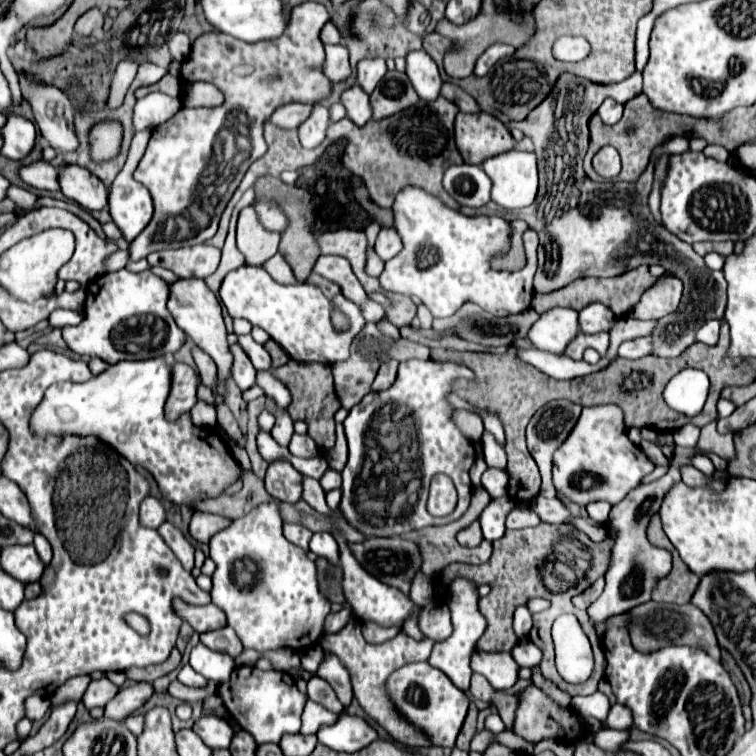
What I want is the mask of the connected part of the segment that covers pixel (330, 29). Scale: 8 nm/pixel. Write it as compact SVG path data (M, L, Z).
M328 21L321 30L320 38L325 45L329 45L340 43L342 37L332 21Z

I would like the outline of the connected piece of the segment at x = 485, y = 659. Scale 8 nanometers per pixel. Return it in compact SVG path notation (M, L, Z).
M476 650L472 656L472 670L482 674L496 690L508 690L518 682L520 666L510 654L490 654Z

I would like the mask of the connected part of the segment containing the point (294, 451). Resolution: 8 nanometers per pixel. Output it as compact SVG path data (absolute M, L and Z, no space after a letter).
M294 434L288 450L290 450L292 456L300 456L300 458L314 458L314 456L318 456L318 446L316 446L316 442L310 436Z

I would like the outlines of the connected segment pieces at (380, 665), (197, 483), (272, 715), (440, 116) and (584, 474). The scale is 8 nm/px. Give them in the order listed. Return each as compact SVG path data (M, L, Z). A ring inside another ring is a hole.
M350 620L340 632L336 634L324 634L320 638L320 646L324 646L324 650L336 654L342 664L350 670L350 678L352 678L352 688L354 688L354 696L358 700L358 704L362 706L362 710L374 718L394 740L412 746L412 748L430 748L432 742L426 734L422 734L420 728L412 726L412 722L408 722L400 710L396 708L396 704L392 702L390 694L386 692L386 680L390 678L392 672L396 672L398 668L410 664L410 662L424 662L428 660L430 652L432 652L432 638L424 638L424 640L412 640L410 636L406 636L404 632L400 632L396 638L382 642L382 644L368 644L362 636L362 624L360 620Z
M170 356L120 361L84 384L54 384L34 410L30 426L36 434L98 436L132 464L144 466L156 478L162 496L170 502L190 506L198 496L218 496L226 486L238 480L242 468L232 458L216 428L209 432L205 430L209 427L194 427L190 413L185 429L166 422L164 404L172 386L172 364L174 360Z
M238 666L234 668L228 682L218 684L218 696L222 698L232 718L240 724L240 728L250 732L258 744L280 744L284 734L298 734L300 730L300 716L306 698L296 688L294 678L286 672L264 672L256 666Z
M440 96L436 102L418 100L416 106L402 114L380 122L372 120L364 128L356 126L348 118L332 122L328 134L344 134L348 138L344 166L364 178L368 192L378 206L392 208L396 194L404 190L404 186L420 186L428 194L440 198L448 208L458 210L458 202L452 202L452 196L442 186L444 170L454 164L462 164L462 156L454 144L454 120L458 112L460 110L454 102Z
M612 404L584 408L580 422L554 454L554 486L580 506L594 500L618 504L630 490L638 488L642 478L652 470L654 462L628 438L622 410Z

